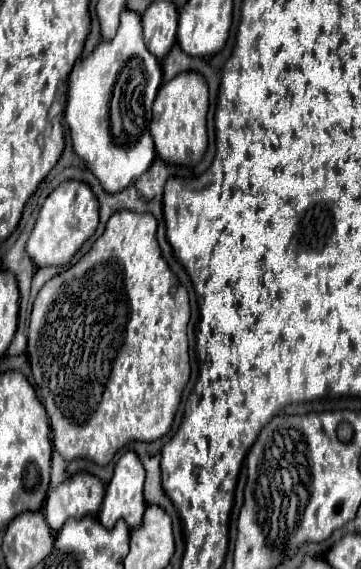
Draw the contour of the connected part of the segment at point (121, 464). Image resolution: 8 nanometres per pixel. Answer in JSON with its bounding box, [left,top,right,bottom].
[98,450,146,530]

